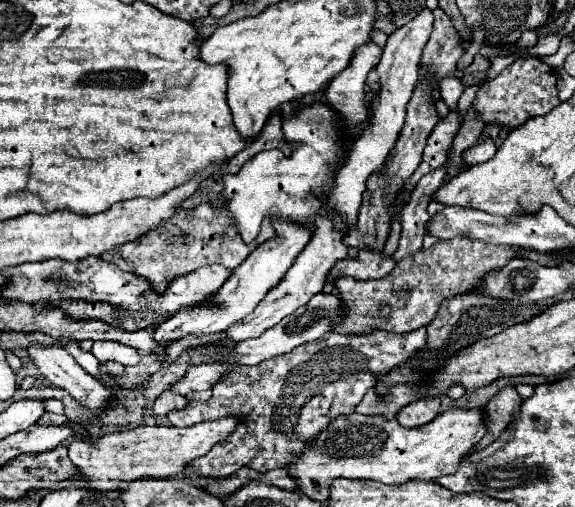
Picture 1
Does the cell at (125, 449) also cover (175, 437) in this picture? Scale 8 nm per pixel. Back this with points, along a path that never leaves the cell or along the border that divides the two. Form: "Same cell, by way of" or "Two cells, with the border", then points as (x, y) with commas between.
Same cell, by way of (126, 451)

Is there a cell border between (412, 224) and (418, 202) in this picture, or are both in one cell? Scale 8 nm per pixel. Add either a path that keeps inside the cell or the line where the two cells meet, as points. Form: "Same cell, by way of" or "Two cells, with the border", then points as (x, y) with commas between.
Same cell, by way of (409, 214)

